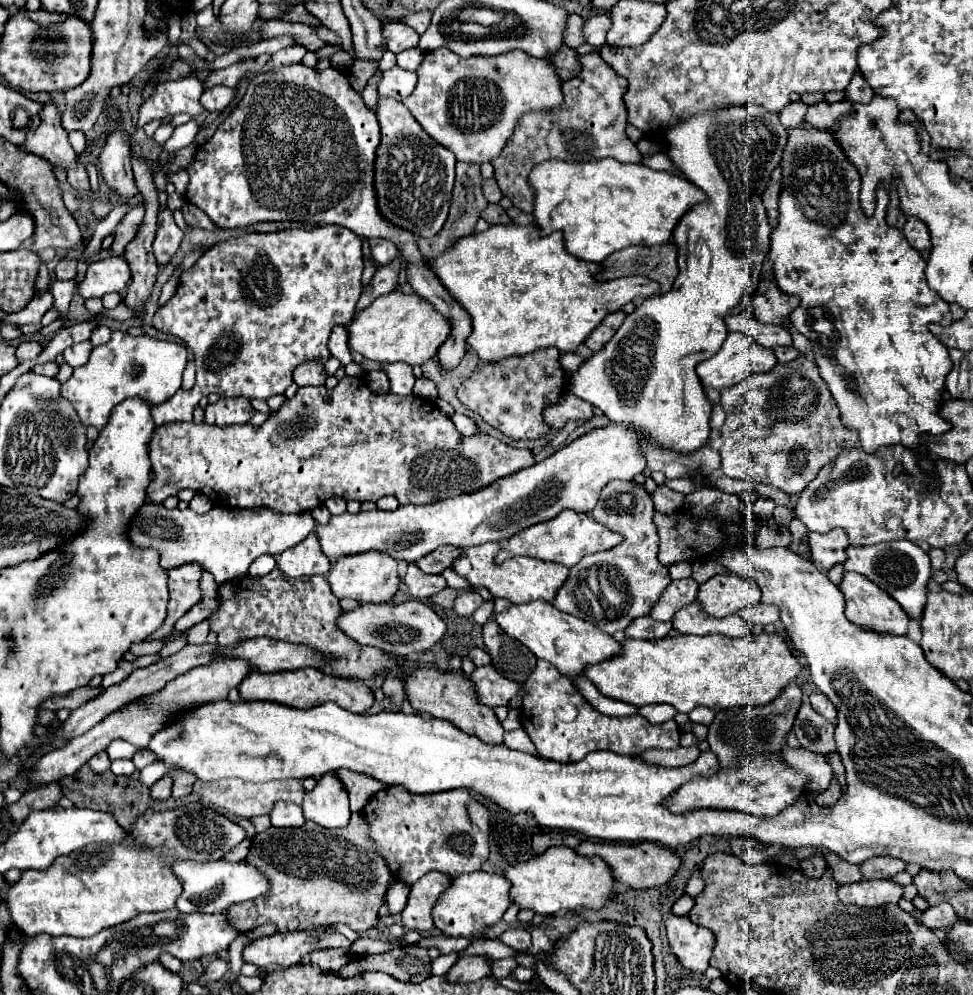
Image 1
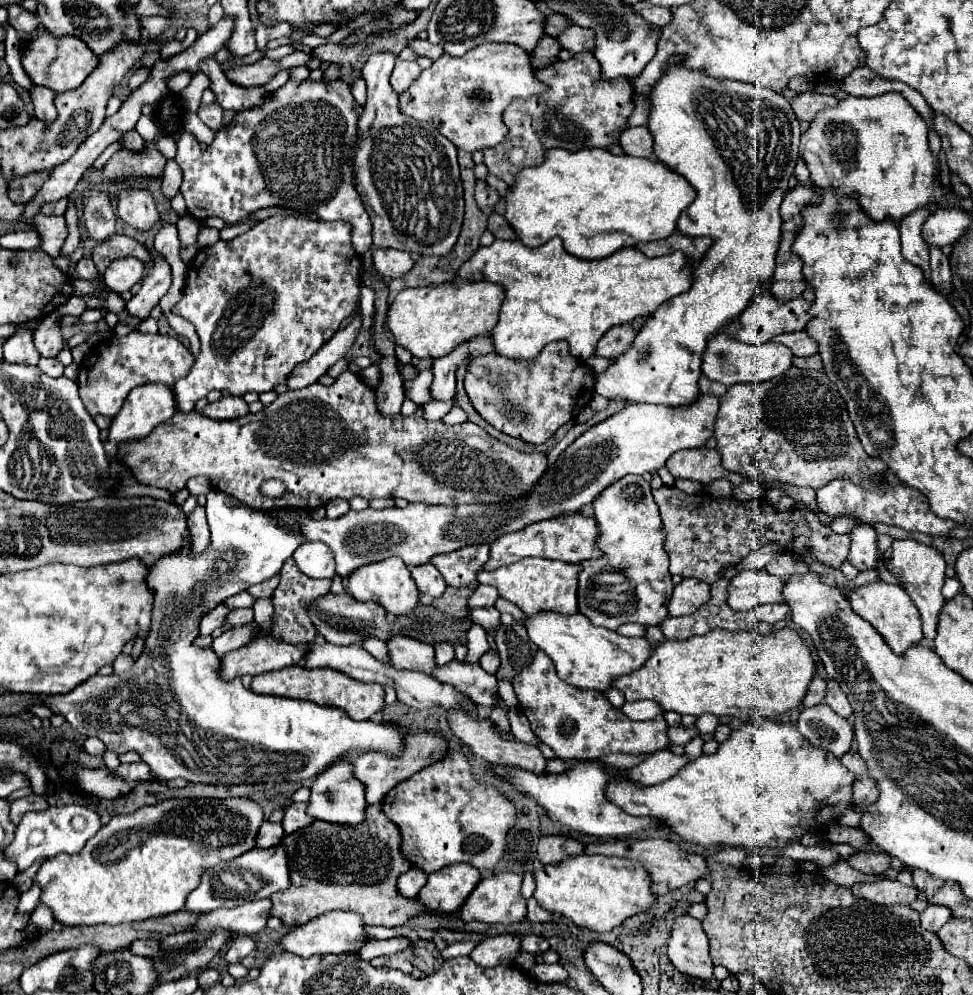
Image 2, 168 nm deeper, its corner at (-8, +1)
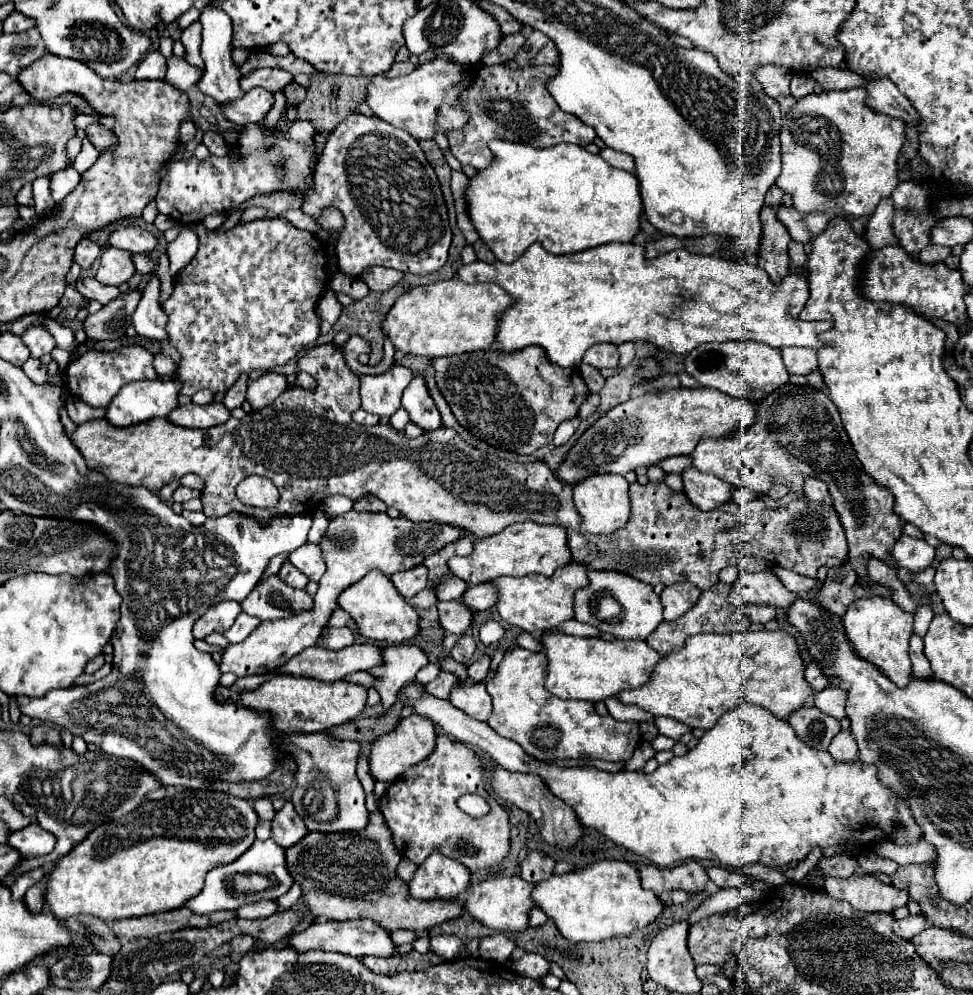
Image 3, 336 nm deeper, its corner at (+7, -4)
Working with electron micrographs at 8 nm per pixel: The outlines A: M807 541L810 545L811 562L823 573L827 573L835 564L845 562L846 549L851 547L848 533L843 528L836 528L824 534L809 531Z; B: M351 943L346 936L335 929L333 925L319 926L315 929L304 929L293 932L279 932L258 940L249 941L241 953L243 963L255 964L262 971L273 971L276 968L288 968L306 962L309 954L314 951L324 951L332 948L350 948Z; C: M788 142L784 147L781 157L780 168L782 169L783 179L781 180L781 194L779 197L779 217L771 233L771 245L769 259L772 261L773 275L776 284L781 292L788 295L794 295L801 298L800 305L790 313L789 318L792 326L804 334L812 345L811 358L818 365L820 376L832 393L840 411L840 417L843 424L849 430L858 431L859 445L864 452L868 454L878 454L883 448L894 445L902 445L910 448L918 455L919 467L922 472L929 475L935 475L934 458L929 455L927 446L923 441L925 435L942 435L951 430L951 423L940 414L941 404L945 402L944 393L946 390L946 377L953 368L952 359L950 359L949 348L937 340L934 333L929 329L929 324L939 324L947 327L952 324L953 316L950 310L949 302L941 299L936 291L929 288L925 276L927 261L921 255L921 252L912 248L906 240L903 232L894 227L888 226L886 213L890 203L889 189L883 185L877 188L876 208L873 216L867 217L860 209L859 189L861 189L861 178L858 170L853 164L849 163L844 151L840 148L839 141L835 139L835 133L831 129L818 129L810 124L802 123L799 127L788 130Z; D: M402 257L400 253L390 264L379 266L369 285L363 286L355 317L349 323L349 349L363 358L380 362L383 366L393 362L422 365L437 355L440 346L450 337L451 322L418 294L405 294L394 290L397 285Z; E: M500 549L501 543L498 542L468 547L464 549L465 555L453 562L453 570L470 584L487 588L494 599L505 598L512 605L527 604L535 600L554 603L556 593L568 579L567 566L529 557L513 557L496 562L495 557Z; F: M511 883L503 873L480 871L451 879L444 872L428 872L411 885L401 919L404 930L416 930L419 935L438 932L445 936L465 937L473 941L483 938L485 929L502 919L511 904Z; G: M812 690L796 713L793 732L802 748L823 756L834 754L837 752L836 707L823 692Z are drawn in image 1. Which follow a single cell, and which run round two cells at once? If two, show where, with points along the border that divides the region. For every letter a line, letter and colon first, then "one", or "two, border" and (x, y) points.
A: one
B: one
C: one
D: two, border (393, 291), (376, 297), (355, 315)
E: one
F: two, border (453, 879), (439, 896), (430, 912), (436, 931)
G: two, border (806, 699), (821, 715), (835, 724)

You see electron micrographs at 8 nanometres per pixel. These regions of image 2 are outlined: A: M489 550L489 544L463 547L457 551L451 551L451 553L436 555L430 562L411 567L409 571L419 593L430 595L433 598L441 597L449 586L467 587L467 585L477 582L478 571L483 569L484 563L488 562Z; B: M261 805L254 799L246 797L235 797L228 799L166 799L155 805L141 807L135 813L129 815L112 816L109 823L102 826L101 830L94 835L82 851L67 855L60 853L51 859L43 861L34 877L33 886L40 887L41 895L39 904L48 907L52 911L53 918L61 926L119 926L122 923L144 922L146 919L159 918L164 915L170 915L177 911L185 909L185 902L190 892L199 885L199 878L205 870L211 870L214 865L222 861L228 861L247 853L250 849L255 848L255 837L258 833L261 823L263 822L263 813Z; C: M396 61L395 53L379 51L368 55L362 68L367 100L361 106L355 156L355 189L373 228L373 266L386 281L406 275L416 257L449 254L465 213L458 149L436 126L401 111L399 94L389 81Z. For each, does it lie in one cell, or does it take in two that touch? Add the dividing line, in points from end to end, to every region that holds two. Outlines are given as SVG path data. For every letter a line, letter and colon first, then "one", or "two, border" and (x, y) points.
A: two, border (431, 562), (440, 574), (448, 586)
B: one
C: two, border (371, 250), (377, 247), (390, 246), (405, 250), (415, 257)

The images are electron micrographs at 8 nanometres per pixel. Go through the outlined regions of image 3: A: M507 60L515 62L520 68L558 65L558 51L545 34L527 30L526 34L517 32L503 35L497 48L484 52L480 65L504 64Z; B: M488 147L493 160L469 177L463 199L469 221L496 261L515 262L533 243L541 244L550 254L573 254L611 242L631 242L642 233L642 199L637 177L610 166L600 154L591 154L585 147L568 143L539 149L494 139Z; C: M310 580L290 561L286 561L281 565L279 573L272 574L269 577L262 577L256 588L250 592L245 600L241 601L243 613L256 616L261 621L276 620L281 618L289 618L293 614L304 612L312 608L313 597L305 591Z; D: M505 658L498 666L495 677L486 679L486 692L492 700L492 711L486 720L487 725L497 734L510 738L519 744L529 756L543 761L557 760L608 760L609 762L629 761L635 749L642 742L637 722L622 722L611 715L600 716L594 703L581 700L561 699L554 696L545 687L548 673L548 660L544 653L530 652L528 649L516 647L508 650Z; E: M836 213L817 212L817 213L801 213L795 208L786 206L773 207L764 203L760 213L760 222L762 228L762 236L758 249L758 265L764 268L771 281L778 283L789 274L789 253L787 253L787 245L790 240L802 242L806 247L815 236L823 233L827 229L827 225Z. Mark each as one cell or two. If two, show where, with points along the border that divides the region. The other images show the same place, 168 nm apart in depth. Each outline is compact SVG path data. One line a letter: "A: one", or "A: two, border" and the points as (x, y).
A: two, border (526, 34), (524, 41), (513, 54), (512, 60)
B: one
C: two, border (279, 573), (278, 575), (292, 587), (304, 589)
D: one
E: two, border (776, 207), (776, 217), (784, 225), (792, 239)

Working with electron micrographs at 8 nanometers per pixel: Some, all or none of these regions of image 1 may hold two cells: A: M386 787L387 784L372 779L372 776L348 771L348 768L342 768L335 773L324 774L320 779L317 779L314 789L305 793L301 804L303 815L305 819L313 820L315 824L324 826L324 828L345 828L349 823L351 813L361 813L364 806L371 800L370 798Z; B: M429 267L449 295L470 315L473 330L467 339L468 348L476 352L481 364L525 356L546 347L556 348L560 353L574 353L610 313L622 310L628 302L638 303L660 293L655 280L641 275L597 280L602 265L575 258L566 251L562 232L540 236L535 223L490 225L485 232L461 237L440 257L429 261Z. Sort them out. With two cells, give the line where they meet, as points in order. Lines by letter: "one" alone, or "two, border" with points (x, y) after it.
A: two, border (335, 772), (348, 794), (348, 804), (351, 812)
B: one

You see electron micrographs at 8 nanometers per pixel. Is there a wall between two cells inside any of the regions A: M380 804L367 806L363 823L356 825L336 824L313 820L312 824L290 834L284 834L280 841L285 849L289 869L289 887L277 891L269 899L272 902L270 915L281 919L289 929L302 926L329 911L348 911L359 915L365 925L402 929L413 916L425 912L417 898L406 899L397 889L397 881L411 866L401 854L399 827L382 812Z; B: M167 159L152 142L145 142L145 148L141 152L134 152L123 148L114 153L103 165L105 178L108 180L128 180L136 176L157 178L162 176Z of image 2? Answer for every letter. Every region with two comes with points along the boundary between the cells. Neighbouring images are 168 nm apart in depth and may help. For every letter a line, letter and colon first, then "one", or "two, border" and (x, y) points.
A: one
B: one

